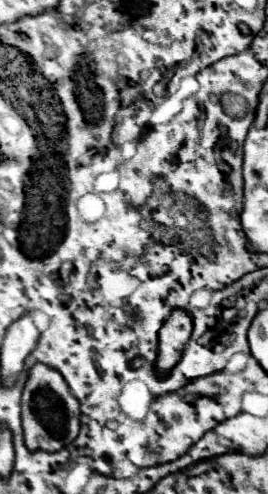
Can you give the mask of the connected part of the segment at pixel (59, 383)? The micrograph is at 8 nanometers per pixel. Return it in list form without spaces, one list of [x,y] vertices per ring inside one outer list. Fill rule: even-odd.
[[[36,362],[28,370],[28,380],[22,394],[22,428],[24,440],[30,450],[54,452],[64,448],[78,436],[80,430],[80,402],[70,392],[64,376],[48,364]]]

